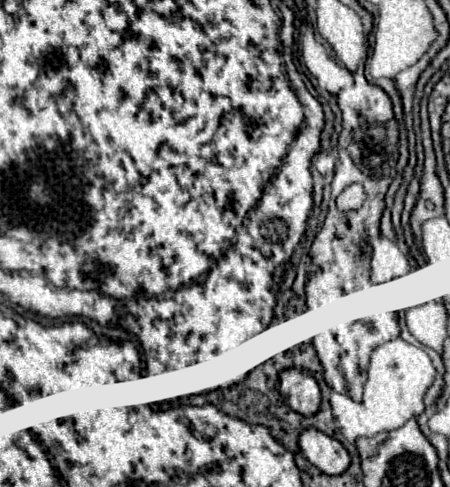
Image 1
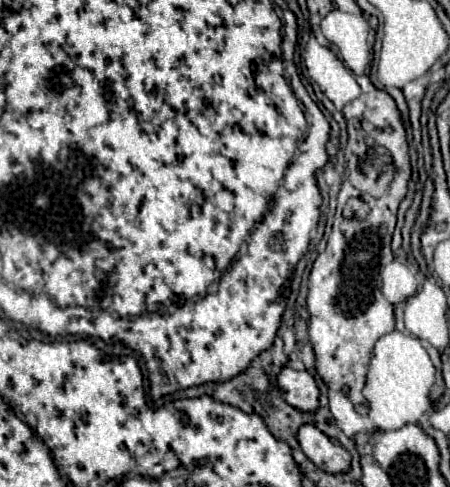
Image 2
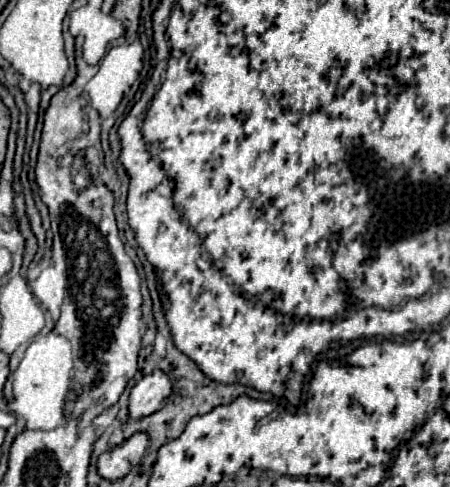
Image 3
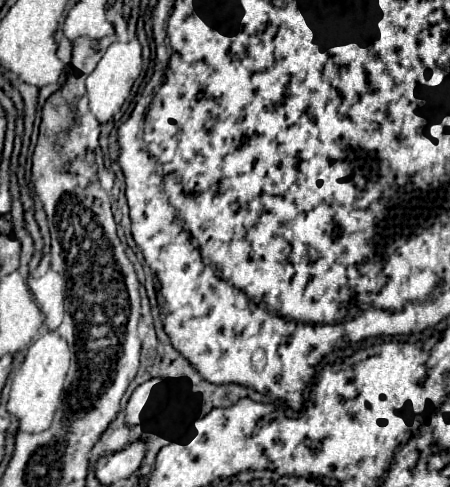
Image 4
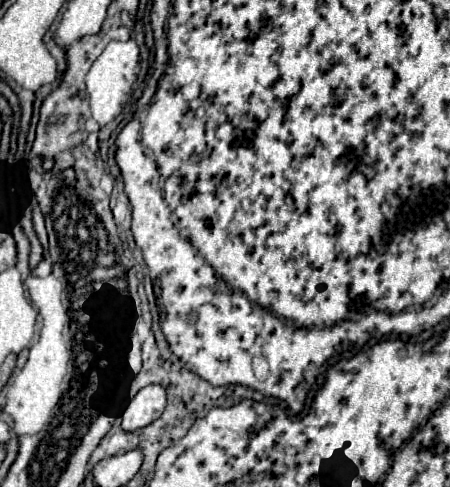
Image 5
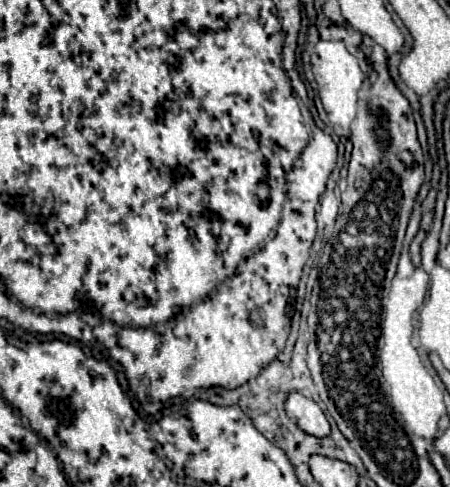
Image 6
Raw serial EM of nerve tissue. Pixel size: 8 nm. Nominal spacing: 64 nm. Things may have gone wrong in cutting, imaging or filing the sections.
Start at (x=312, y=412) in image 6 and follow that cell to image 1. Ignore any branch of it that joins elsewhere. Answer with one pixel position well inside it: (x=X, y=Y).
(x=299, y=392)

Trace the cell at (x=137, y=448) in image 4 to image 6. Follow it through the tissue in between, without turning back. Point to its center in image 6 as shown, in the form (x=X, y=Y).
(x=338, y=478)

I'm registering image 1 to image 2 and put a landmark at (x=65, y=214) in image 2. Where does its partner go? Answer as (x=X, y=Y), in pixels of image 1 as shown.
(x=61, y=205)

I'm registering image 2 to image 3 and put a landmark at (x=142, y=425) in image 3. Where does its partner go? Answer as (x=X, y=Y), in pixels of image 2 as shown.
(x=307, y=425)

